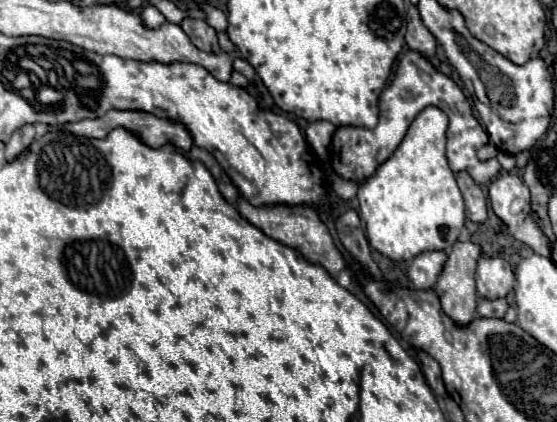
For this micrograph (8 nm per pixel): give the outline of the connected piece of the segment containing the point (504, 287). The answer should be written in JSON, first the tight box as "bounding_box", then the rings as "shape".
{"bounding_box":[476,256,514,298],"shape":[[[482,256],[476,268],[476,288],[484,298],[504,298],[514,286],[514,272],[502,258]]]}

